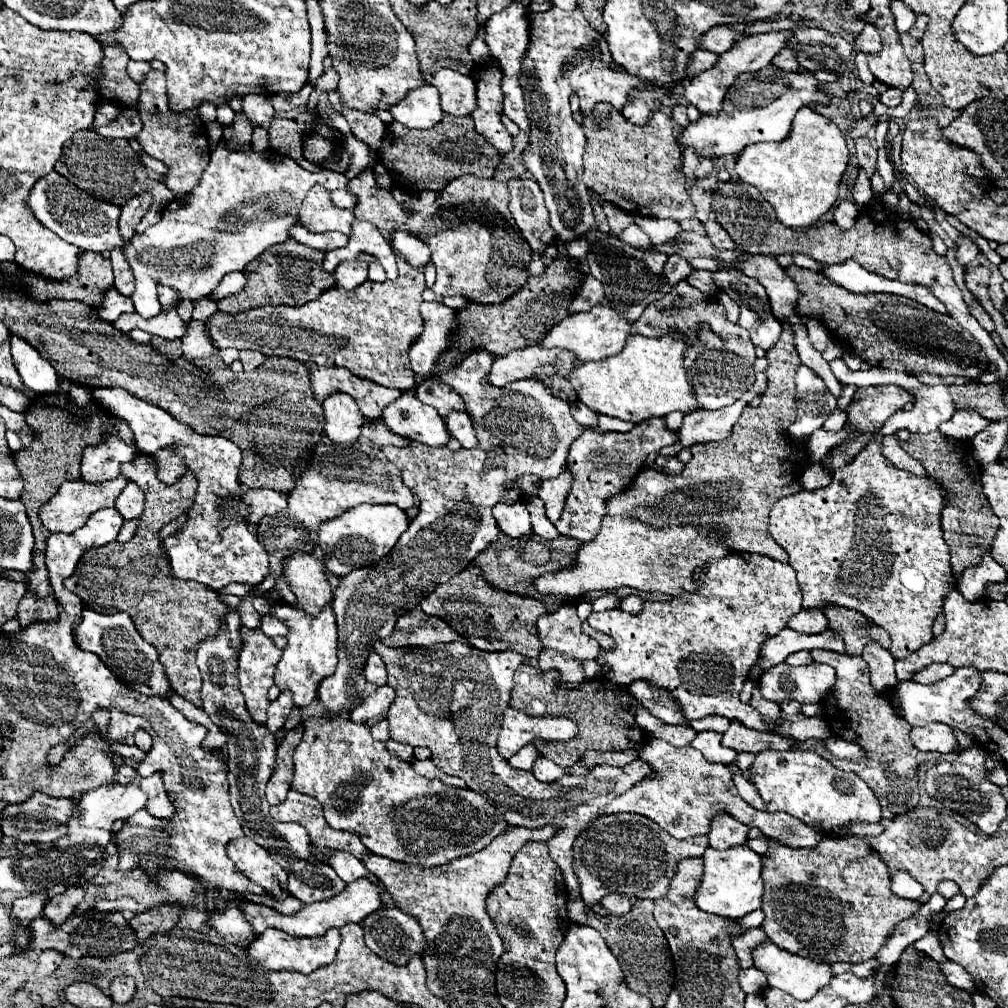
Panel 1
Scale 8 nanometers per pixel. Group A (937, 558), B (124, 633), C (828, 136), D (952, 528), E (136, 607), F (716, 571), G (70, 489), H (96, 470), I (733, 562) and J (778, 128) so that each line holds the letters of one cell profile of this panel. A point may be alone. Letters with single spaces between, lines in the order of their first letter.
A
B
C
D
E
F I
G
H
J

